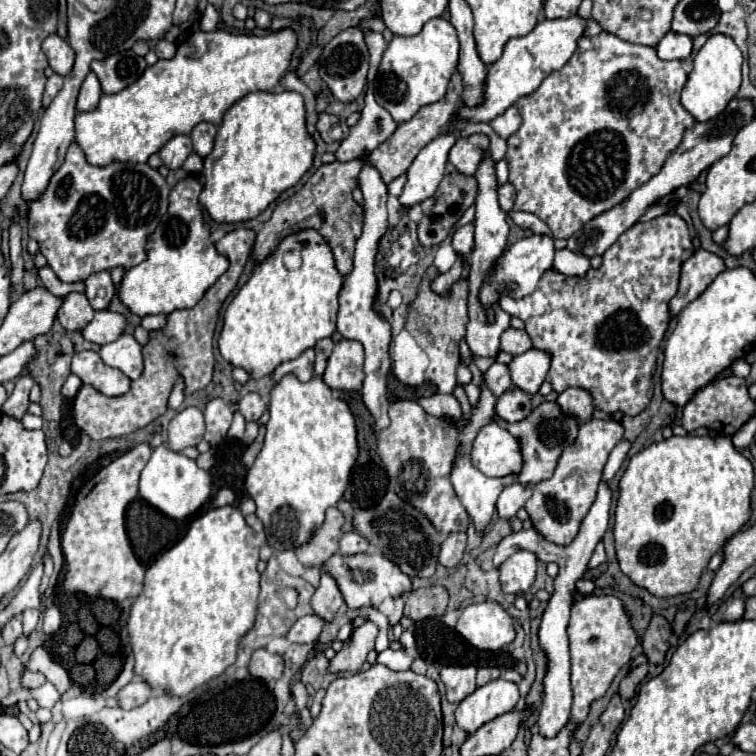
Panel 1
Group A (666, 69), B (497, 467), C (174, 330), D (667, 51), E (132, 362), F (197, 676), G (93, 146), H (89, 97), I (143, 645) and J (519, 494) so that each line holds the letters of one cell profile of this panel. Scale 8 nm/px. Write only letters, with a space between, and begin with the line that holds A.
A
B
C
D
E
F I
G
H
J

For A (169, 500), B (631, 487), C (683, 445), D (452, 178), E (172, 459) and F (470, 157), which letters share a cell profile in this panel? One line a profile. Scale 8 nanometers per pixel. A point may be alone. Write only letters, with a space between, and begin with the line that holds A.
A E
B C
D
F

